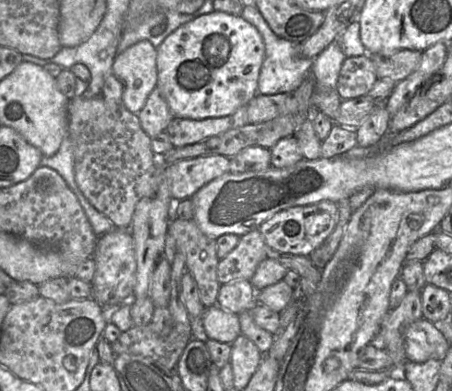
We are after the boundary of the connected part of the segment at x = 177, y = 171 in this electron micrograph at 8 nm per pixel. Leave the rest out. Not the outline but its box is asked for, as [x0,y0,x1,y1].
[166,155,230,202]

